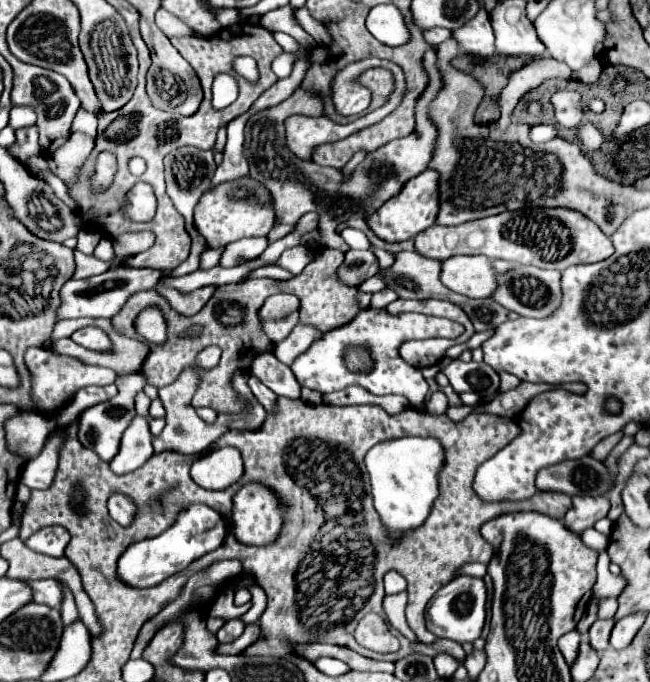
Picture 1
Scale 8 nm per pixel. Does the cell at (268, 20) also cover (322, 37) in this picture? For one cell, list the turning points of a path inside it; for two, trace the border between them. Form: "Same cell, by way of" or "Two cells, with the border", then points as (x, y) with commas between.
Two cells, with the border (294, 10), (299, 25), (315, 39), (319, 47)

